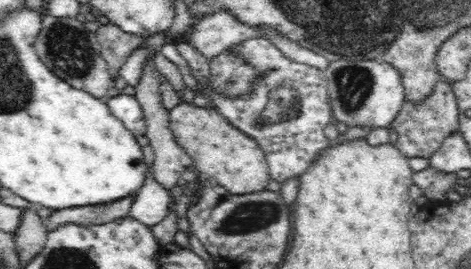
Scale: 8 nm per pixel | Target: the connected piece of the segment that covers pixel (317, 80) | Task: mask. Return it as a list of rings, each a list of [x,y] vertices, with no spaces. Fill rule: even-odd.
[[[250,38],[231,48],[262,71],[262,80],[250,96],[228,98],[205,88],[209,63],[192,43],[178,41],[175,48],[189,64],[198,87],[217,104],[216,110],[246,133],[246,136],[258,141],[270,168],[270,178],[282,182],[284,179],[300,176],[310,168],[316,154],[330,144],[322,131],[328,120],[333,122],[329,100],[326,98],[327,81],[322,69],[288,59],[266,38]]]

